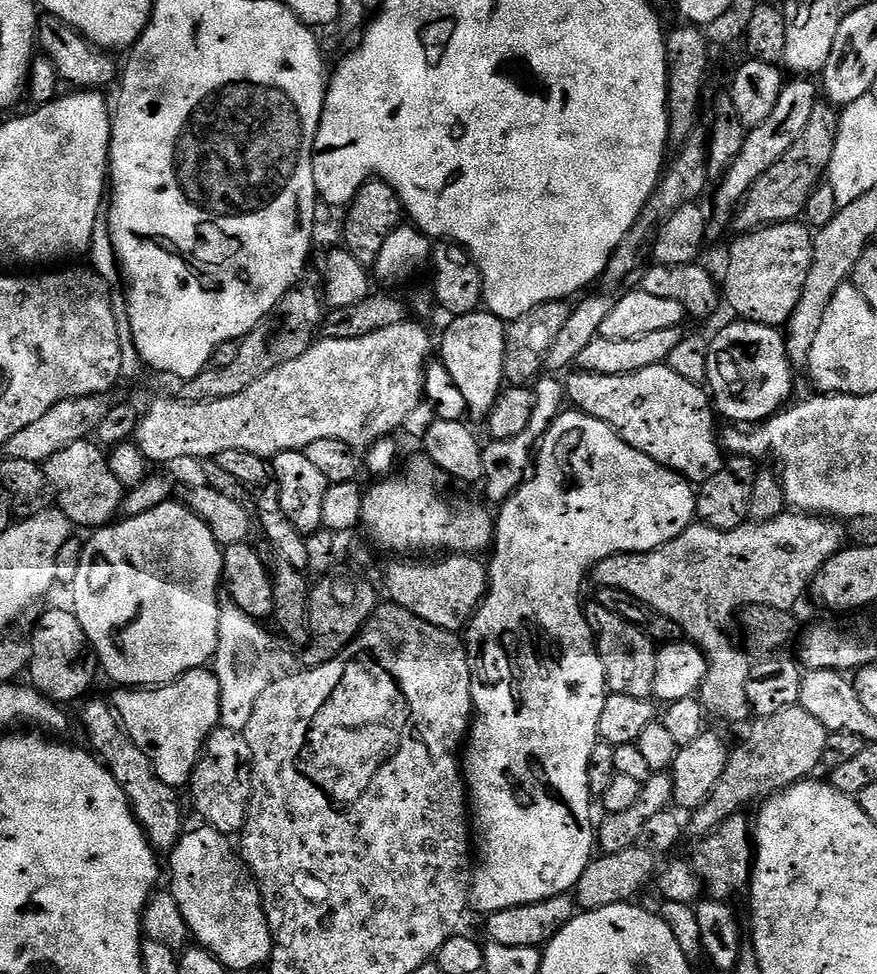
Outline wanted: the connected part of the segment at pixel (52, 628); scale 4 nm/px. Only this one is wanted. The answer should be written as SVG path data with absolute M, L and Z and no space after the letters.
M52 608L37 622L36 633L30 636L32 656L26 669L27 675L32 675L31 687L44 695L45 700L61 706L83 701L96 680L96 672L98 676L96 652L86 630L82 630L75 611L65 608Z

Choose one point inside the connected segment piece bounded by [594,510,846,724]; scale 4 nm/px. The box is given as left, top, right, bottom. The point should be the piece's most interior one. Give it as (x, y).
(699, 580)

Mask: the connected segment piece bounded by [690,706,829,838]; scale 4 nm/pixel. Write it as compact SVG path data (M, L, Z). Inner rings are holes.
M804 708L778 710L778 714L761 716L755 722L757 724L749 730L744 745L731 749L726 770L722 778L718 778L718 786L714 786L710 798L691 813L690 832L691 835L693 832L693 837L709 836L723 820L741 811L740 804L759 801L797 784L799 780L809 779L815 773L812 771L823 765L829 732L818 718L806 714Z

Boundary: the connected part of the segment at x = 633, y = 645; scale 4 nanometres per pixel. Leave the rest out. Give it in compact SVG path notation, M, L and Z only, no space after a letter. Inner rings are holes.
M584 604L584 616L596 641L596 649L602 658L602 670L608 683L609 693L627 694L629 698L649 699L654 686L654 666L657 645L643 627L635 628L628 620L623 620L616 612L603 608L600 604Z

